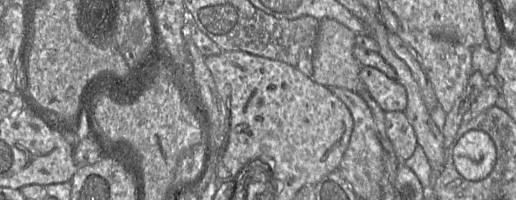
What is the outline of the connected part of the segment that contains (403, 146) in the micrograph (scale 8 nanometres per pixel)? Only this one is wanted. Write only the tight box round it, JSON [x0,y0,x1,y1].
[385,111,418,161]

